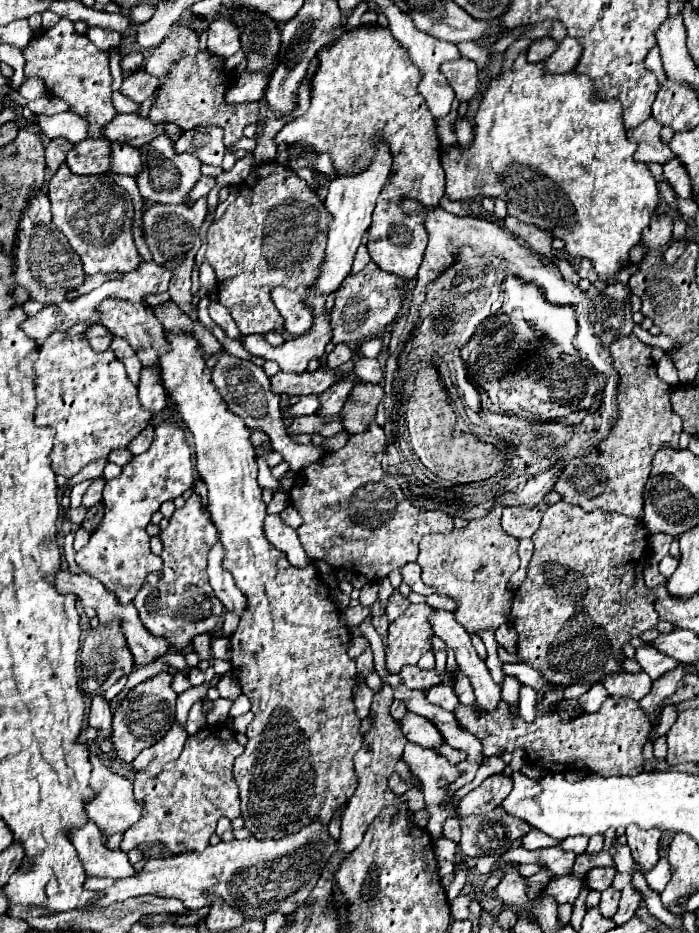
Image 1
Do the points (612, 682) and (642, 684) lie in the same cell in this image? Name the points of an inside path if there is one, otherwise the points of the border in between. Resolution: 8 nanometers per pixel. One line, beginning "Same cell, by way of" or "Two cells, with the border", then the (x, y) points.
Same cell, by way of (624, 688)

